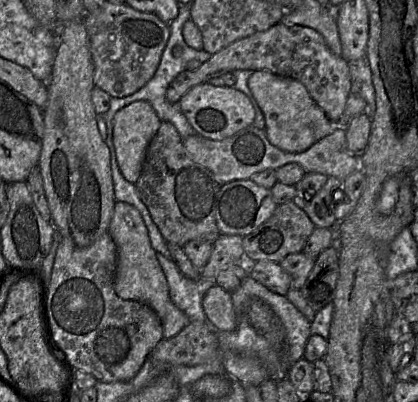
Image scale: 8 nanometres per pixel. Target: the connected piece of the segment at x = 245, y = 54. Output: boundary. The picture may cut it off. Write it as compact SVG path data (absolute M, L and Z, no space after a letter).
M277 23L266 31L239 39L214 53L195 70L181 72L169 85L166 99L177 103L192 87L211 78L222 77L236 70L267 70L273 74L301 82L316 104L335 125L342 123L347 99L351 93L349 62L334 54L321 34L312 28Z

